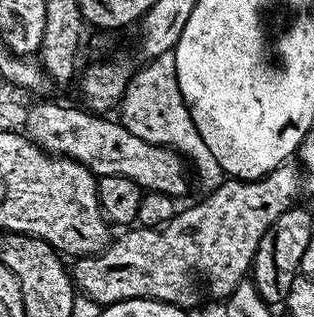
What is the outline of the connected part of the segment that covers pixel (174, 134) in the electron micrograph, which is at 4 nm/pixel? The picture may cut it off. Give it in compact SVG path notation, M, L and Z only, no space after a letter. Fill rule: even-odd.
M173 52L153 57L147 64L150 64L147 68L142 68L139 72L137 69L126 85L126 92L120 101L120 122L129 132L136 134L136 138L144 138L144 142L162 144L166 148L181 152L183 157L188 158L193 175L196 180L198 175L203 189L219 188L224 179L222 167L220 162L216 162L212 150L208 150L204 138L200 138L200 130L196 130L188 106L180 94Z

